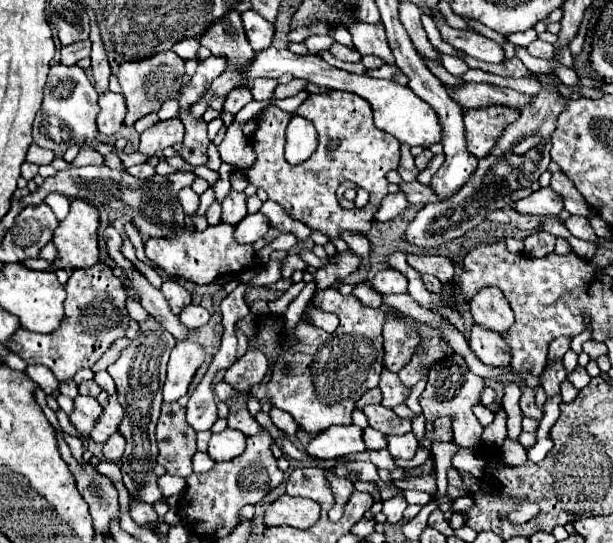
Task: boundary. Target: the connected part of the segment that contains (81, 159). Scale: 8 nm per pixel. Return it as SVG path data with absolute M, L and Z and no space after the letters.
M88 146L80 150L80 154L74 158L72 166L104 166L104 156Z

